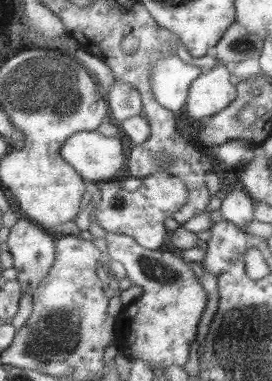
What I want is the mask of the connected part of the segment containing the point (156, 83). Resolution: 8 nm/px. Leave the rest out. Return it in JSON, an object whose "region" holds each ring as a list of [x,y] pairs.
{"region":[[[172,54],[158,60],[152,73],[153,92],[158,103],[174,113],[184,111],[190,86],[201,74],[200,67],[188,65],[180,57],[172,57]]]}

